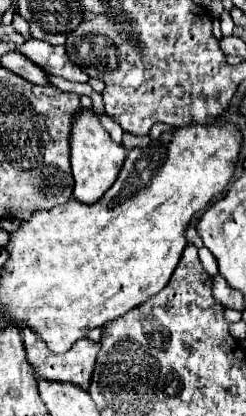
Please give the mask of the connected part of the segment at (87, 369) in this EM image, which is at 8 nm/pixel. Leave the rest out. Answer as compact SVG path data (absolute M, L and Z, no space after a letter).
M22 337L22 341L26 349L26 359L36 377L42 377L46 381L74 383L82 389L88 389L100 343L82 339L76 341L68 353L54 355L48 351L46 345L42 345L38 337Z

